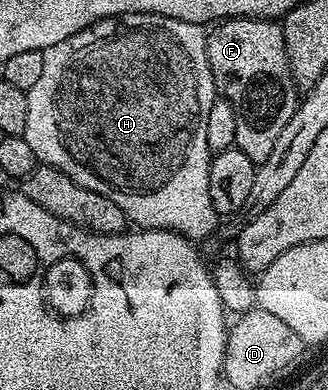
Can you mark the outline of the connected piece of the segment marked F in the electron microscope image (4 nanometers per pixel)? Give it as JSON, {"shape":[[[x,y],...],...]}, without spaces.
{"shape":[[[225,18],[210,27],[207,34],[207,59],[213,83],[220,90],[218,93],[232,105],[233,112],[236,113],[234,145],[241,152],[245,152],[249,160],[260,164],[273,150],[277,136],[285,124],[289,123],[297,105],[297,87],[289,68],[282,25],[270,18]]]}

